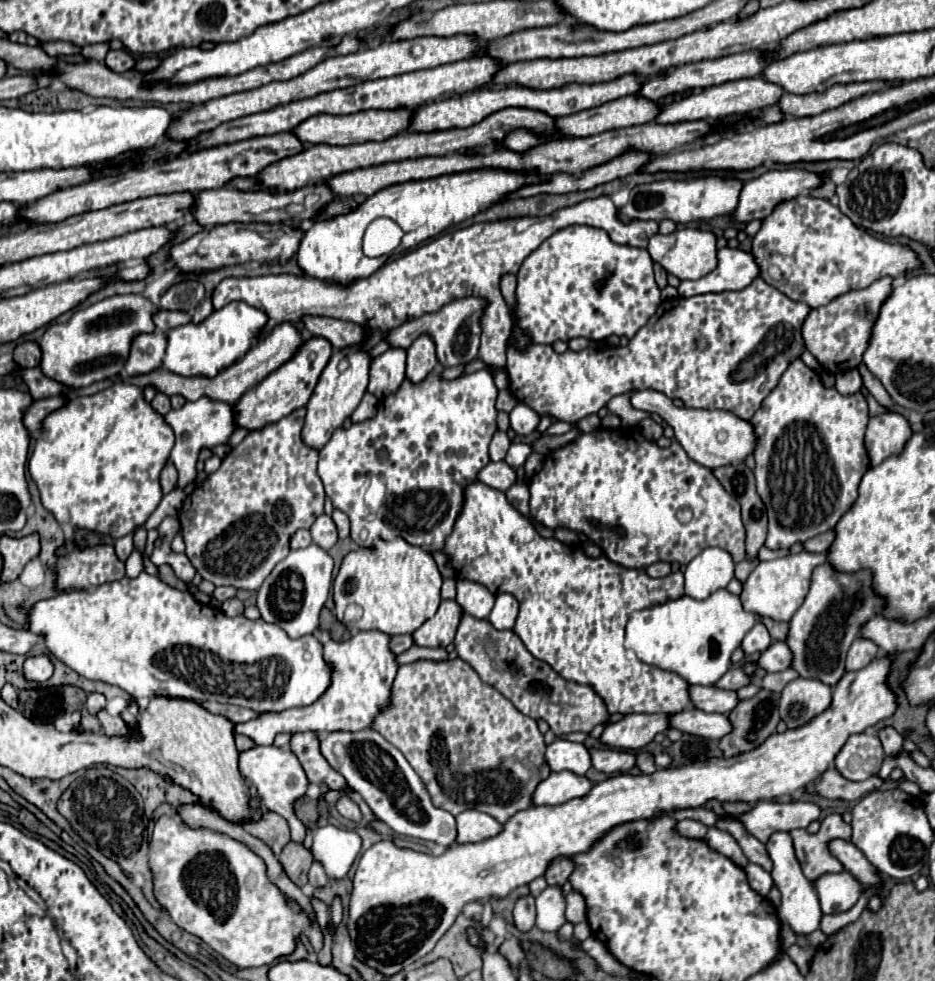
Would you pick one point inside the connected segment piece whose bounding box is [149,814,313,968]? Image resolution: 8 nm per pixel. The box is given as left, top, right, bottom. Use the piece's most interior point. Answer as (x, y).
(213, 887)

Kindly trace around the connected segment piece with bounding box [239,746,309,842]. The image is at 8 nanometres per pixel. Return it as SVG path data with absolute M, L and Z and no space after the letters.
M257 746L253 750L241 752L239 754L239 770L243 778L247 778L251 784L255 784L259 798L267 806L267 810L281 814L291 828L291 840L293 842L303 842L305 838L305 826L303 822L295 816L293 804L305 796L305 790L309 786L309 780L303 772L303 766L299 764L299 758L289 750L281 750L277 746Z

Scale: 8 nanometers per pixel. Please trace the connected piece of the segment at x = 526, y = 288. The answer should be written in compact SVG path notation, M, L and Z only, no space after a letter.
M571 226L571 228L563 228L559 232L555 232L551 238L547 238L521 266L519 274L517 274L517 290L515 290L515 306L513 306L513 314L515 314L515 328L519 332L523 332L523 336L527 336L531 342L537 342L537 344L553 344L555 340L563 340L563 342L569 342L573 338L587 338L587 340L605 340L609 336L627 336L627 338L633 338L637 334L639 328L643 328L647 324L647 320L655 314L659 302L661 302L661 294L659 294L659 286L655 282L655 276L653 276L653 260L649 256L647 250L643 248L633 248L633 246L621 246L621 244L615 244L607 232L599 230L599 228L587 228L587 226Z

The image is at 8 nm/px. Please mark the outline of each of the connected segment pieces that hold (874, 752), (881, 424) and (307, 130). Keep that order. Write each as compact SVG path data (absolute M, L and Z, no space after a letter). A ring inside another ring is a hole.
M871 732L853 734L835 758L835 766L847 780L867 780L877 774L885 754L879 738Z
M885 412L881 416L869 418L867 434L865 434L865 448L871 460L871 466L879 466L885 458L899 454L903 450L903 444L911 436L909 422L901 414Z
M397 108L397 110L367 110L367 112L357 112L357 114L347 114L347 116L313 116L299 124L295 128L295 134L299 136L301 142L305 144L359 144L359 142L369 142L369 140L385 140L391 138L399 132L403 132L409 124L411 110L409 108Z

